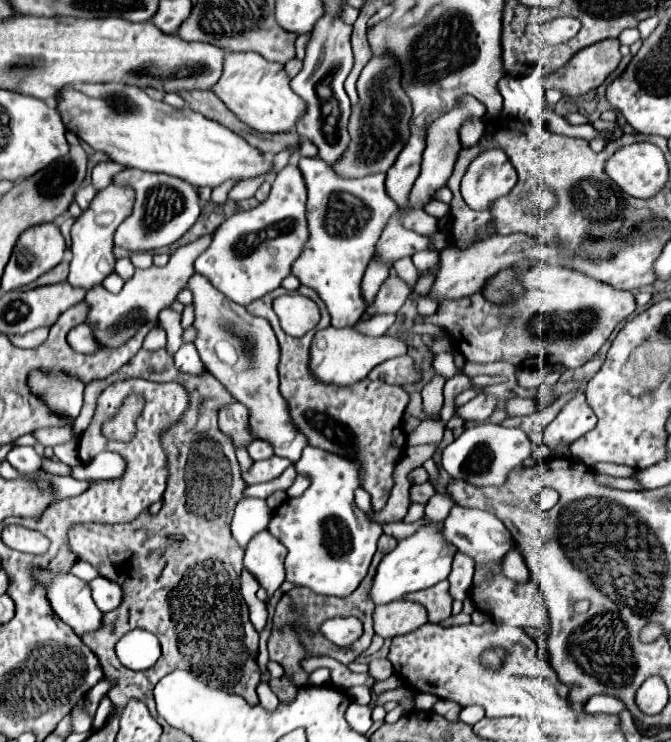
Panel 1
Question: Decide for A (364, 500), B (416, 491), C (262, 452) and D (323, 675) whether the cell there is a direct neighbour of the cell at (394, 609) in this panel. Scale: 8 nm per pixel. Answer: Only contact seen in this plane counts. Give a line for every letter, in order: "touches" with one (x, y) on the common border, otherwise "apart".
A: apart
B: apart
C: apart
D: apart

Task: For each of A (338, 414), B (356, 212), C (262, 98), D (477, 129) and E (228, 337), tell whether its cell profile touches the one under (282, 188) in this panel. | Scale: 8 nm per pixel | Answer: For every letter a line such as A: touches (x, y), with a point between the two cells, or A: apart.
A: touches (261, 297)
B: touches (305, 215)
C: apart
D: apart
E: touches (219, 290)

